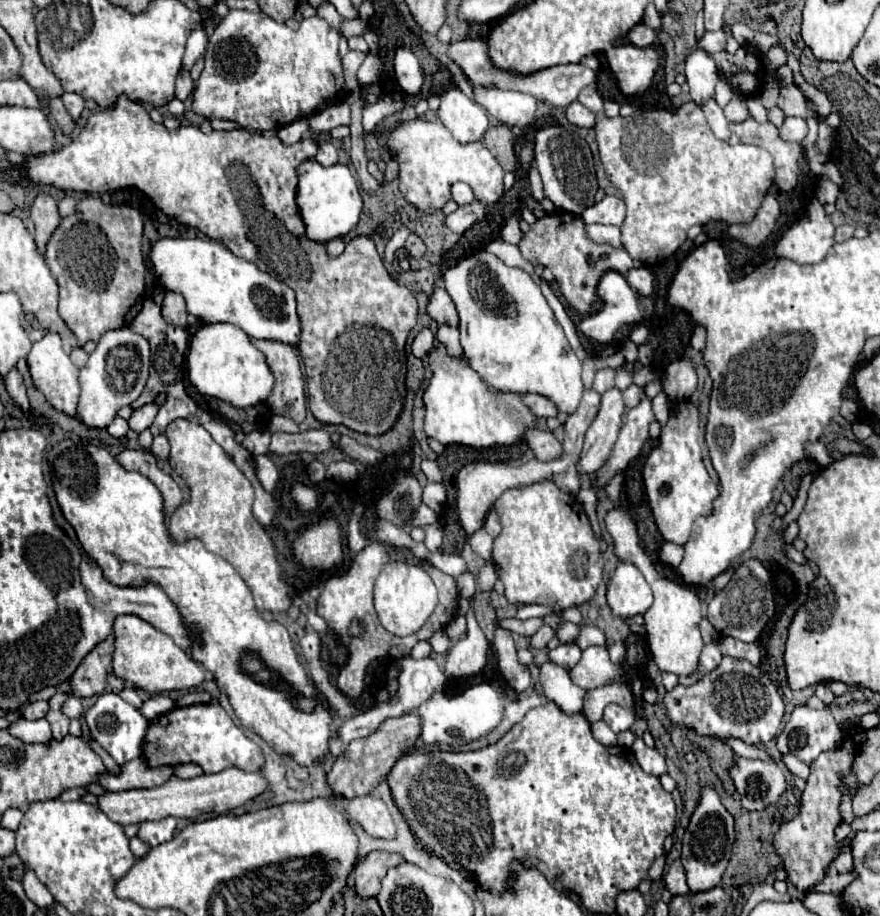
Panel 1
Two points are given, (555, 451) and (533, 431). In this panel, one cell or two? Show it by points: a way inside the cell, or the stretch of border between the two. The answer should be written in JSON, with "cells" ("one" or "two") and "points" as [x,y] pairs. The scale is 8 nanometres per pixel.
{"cells":"one","points":[[547,439]]}

